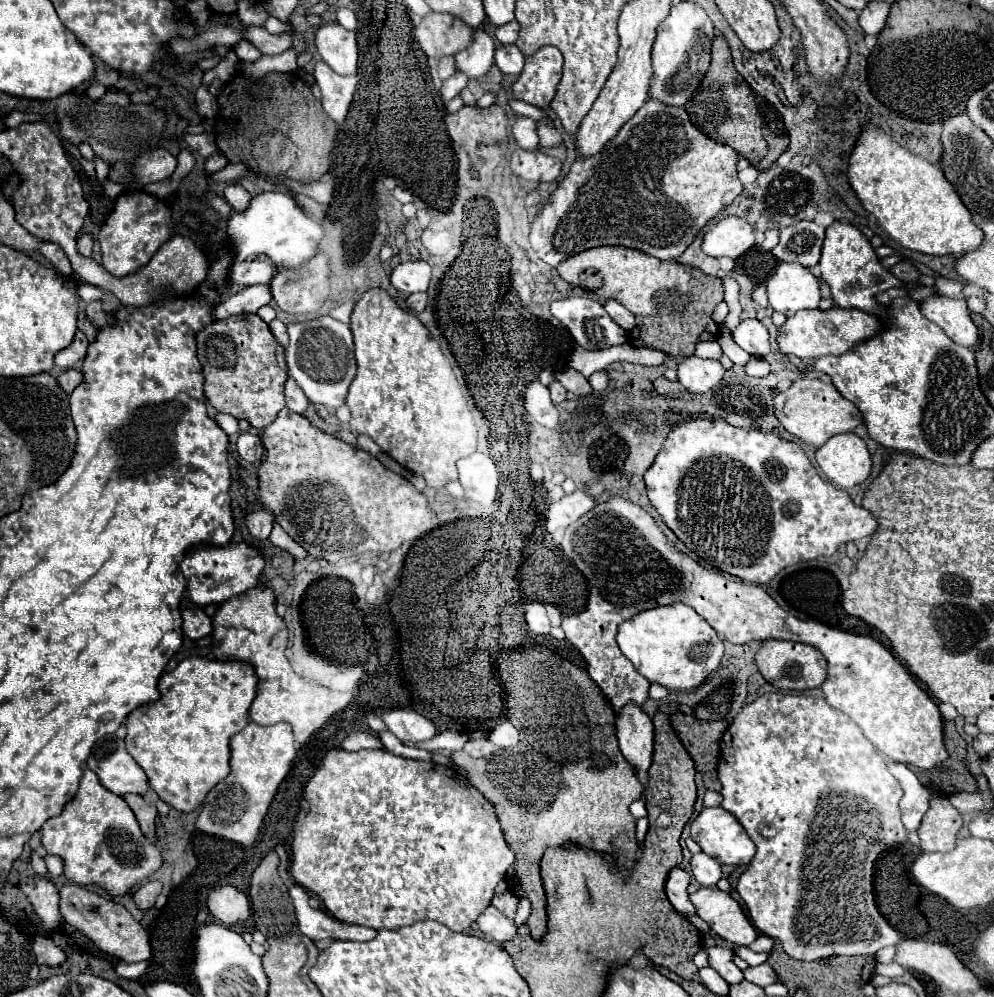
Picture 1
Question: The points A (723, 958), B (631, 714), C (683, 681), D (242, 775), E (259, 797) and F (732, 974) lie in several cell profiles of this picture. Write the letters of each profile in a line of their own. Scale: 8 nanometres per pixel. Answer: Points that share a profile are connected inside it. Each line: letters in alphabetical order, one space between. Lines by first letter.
A F
B
C
D E

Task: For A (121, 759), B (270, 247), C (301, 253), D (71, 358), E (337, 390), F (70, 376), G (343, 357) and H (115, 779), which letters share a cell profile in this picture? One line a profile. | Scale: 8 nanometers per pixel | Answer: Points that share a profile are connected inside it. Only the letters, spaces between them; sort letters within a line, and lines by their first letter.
A H
B C
D
E G
F

